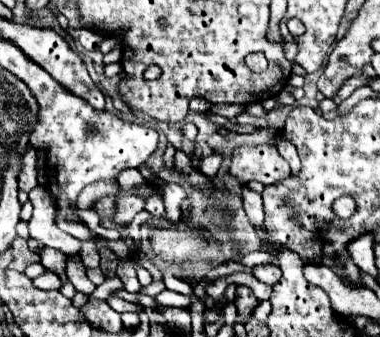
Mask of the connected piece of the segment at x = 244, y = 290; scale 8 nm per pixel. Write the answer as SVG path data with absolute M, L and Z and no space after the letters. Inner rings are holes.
M237 286L237 296L235 296L235 306L237 312L243 316L249 316L253 312L253 308L257 306L257 298L253 296L253 292L247 286Z

